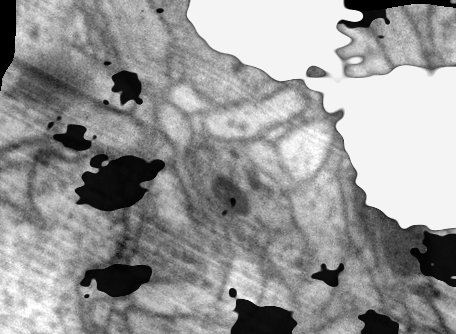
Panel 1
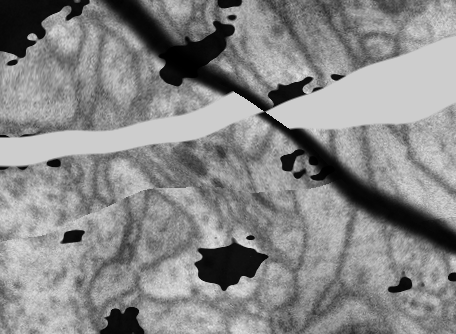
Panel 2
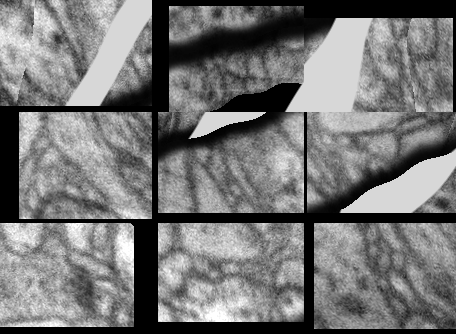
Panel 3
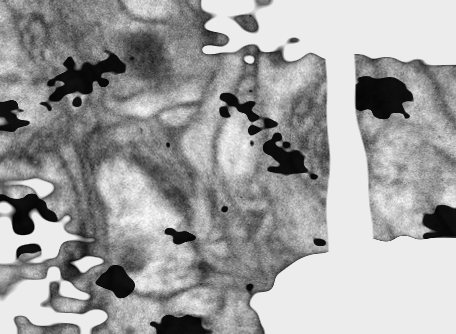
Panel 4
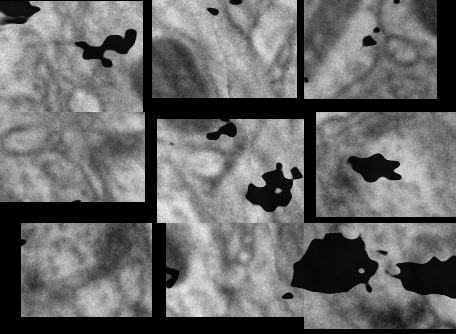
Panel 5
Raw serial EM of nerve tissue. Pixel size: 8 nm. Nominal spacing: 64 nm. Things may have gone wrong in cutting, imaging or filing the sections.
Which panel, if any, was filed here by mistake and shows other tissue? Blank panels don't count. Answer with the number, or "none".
none

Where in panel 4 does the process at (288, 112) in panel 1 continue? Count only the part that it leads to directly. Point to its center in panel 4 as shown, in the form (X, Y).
(145, 105)

